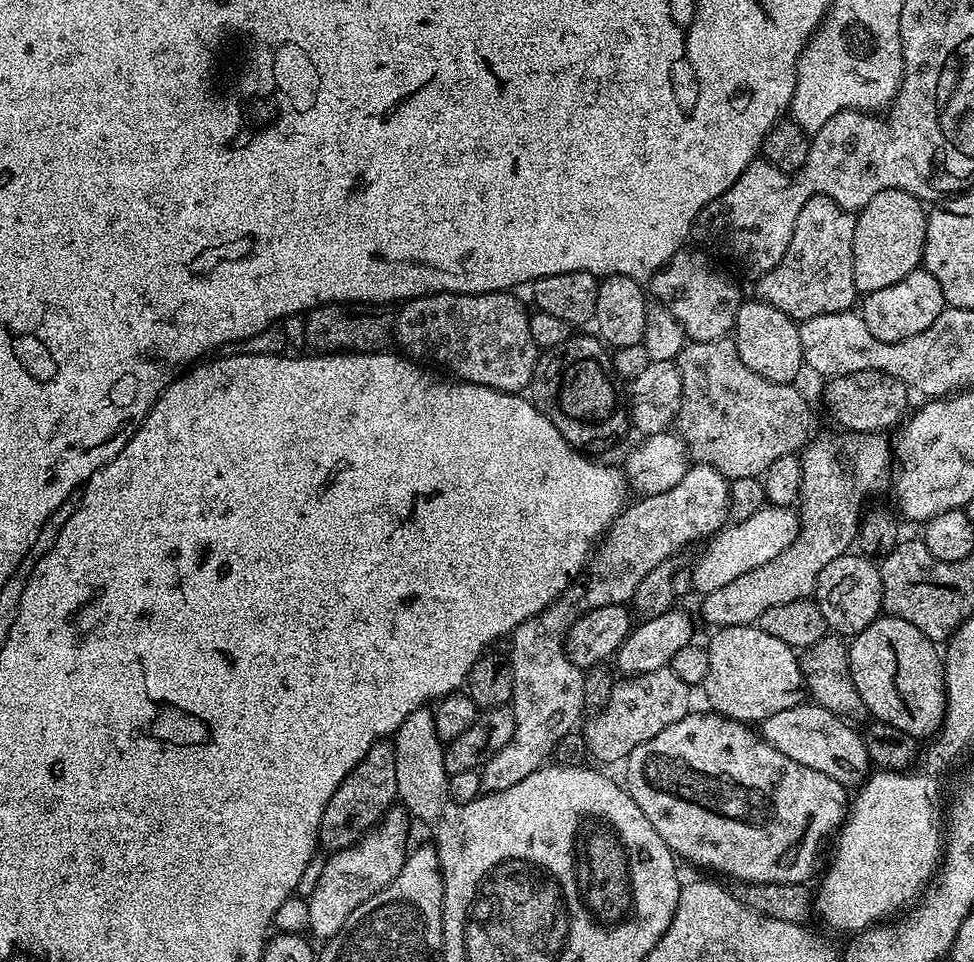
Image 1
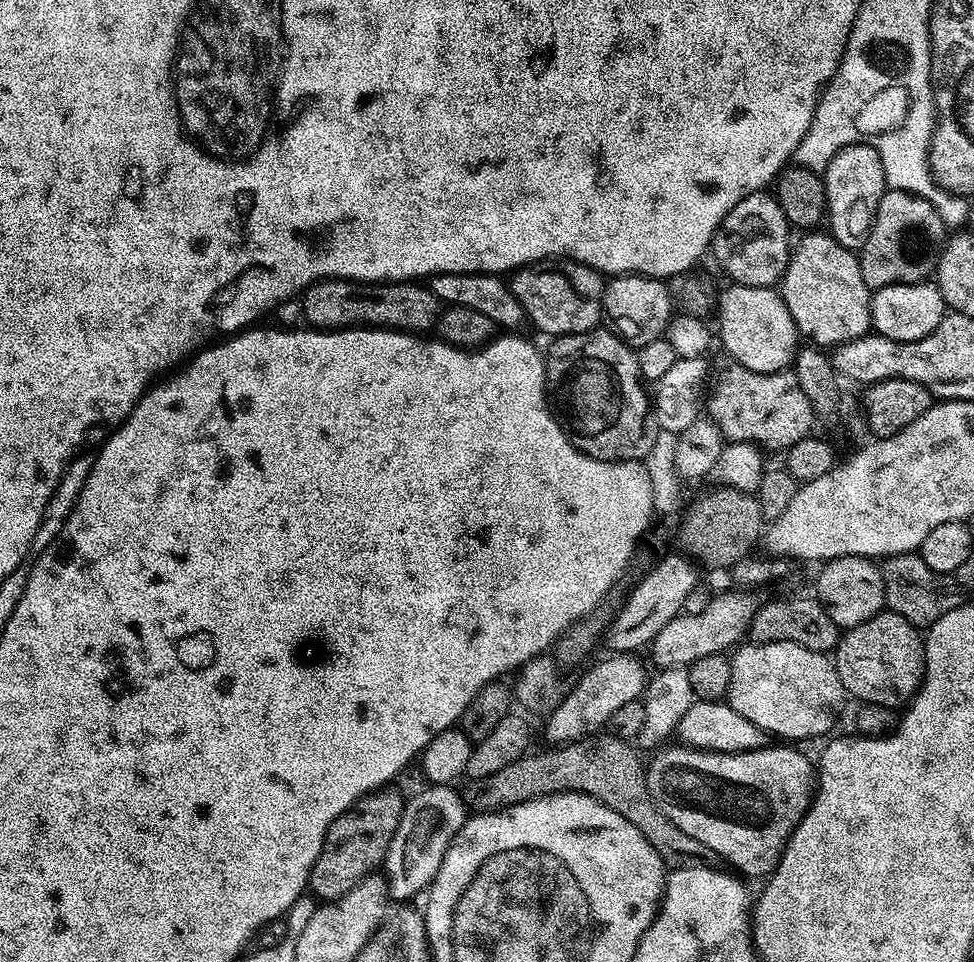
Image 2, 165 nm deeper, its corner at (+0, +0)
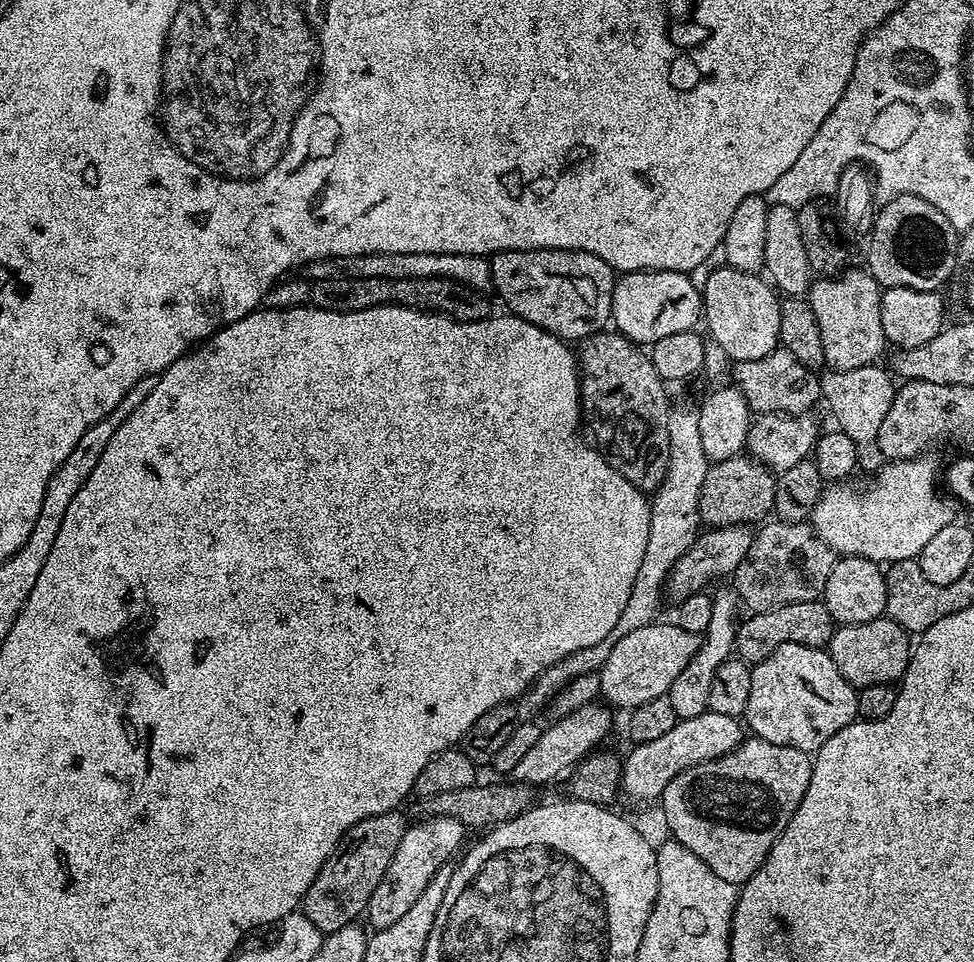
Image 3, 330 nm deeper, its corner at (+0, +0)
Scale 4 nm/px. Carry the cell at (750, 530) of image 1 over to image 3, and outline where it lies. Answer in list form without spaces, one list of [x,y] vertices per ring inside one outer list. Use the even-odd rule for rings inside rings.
[[[921,454],[911,460],[885,463],[875,473],[876,480],[870,481],[864,490],[851,488],[848,482],[825,487],[810,517],[816,535],[836,554],[845,556],[864,556],[877,562],[919,557],[922,546],[926,546],[942,526],[950,526],[957,519],[958,509],[957,501],[942,491],[935,462],[926,457]]]

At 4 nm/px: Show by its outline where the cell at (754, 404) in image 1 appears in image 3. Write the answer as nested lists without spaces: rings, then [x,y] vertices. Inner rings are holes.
[[[777,346],[766,358],[737,360],[731,365],[730,376],[736,380],[735,387],[740,389],[749,409],[756,414],[778,412],[786,416],[799,416],[811,413],[812,407],[822,400],[820,376],[813,369],[802,366],[790,350]]]

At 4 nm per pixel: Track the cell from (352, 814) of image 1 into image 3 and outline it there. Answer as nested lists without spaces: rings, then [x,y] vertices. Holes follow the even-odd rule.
[[[393,810],[374,814],[350,826],[326,858],[322,870],[318,870],[314,882],[310,882],[302,911],[322,934],[342,930],[342,926],[353,924],[365,915],[370,898],[378,890],[378,882],[382,882],[382,874],[386,874],[386,866],[390,866],[390,858],[394,858],[394,850],[398,850],[398,842],[402,842],[402,834],[408,829],[409,821],[404,820],[402,813]]]

